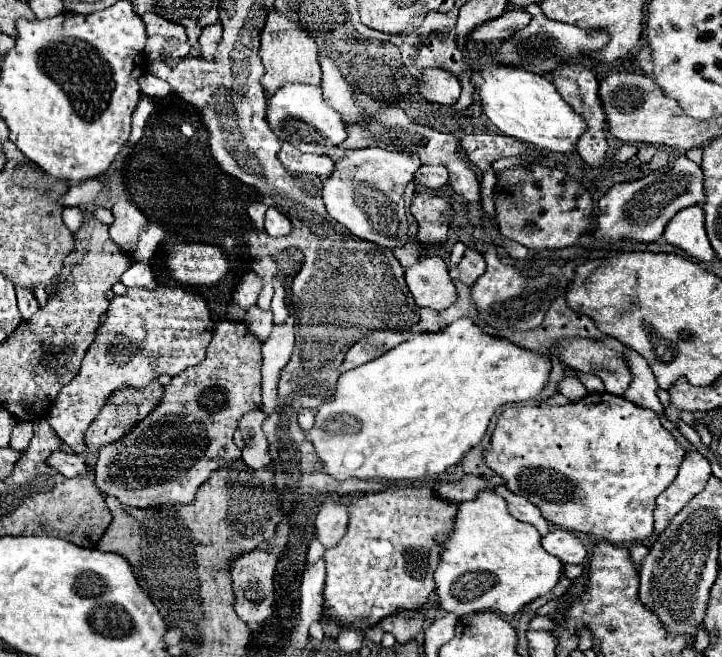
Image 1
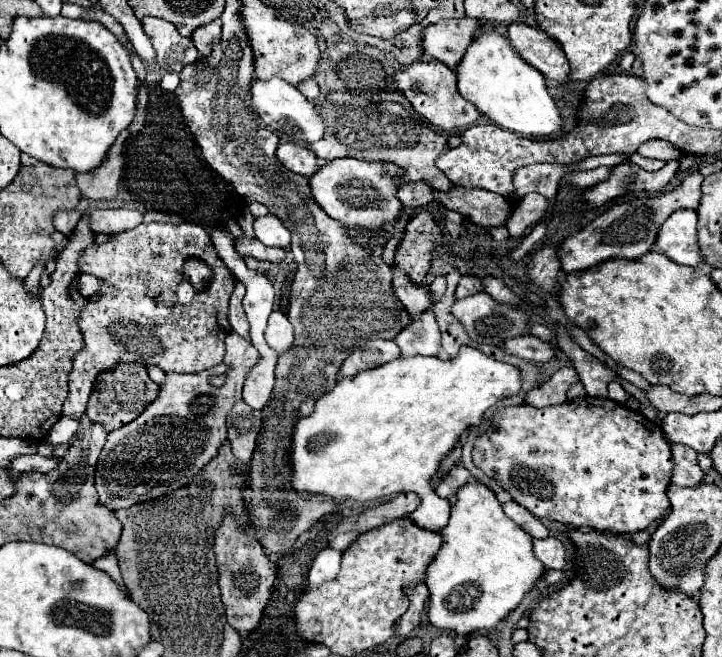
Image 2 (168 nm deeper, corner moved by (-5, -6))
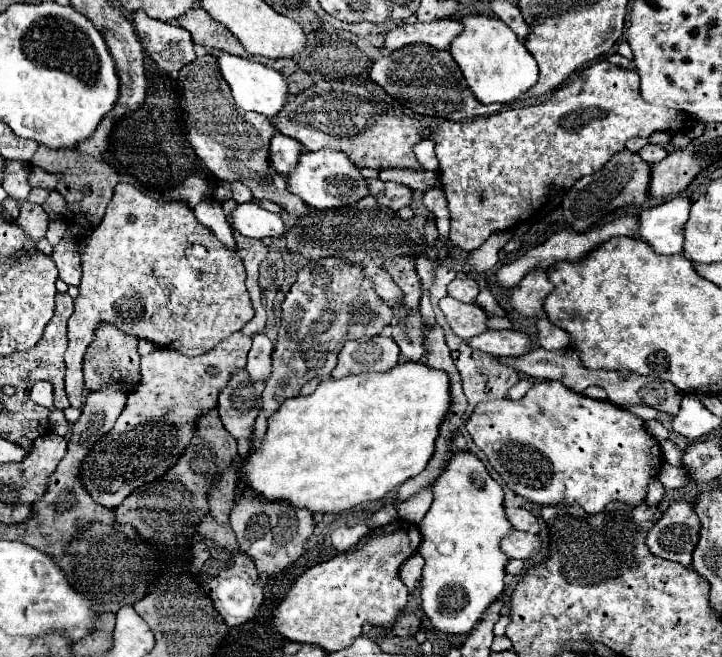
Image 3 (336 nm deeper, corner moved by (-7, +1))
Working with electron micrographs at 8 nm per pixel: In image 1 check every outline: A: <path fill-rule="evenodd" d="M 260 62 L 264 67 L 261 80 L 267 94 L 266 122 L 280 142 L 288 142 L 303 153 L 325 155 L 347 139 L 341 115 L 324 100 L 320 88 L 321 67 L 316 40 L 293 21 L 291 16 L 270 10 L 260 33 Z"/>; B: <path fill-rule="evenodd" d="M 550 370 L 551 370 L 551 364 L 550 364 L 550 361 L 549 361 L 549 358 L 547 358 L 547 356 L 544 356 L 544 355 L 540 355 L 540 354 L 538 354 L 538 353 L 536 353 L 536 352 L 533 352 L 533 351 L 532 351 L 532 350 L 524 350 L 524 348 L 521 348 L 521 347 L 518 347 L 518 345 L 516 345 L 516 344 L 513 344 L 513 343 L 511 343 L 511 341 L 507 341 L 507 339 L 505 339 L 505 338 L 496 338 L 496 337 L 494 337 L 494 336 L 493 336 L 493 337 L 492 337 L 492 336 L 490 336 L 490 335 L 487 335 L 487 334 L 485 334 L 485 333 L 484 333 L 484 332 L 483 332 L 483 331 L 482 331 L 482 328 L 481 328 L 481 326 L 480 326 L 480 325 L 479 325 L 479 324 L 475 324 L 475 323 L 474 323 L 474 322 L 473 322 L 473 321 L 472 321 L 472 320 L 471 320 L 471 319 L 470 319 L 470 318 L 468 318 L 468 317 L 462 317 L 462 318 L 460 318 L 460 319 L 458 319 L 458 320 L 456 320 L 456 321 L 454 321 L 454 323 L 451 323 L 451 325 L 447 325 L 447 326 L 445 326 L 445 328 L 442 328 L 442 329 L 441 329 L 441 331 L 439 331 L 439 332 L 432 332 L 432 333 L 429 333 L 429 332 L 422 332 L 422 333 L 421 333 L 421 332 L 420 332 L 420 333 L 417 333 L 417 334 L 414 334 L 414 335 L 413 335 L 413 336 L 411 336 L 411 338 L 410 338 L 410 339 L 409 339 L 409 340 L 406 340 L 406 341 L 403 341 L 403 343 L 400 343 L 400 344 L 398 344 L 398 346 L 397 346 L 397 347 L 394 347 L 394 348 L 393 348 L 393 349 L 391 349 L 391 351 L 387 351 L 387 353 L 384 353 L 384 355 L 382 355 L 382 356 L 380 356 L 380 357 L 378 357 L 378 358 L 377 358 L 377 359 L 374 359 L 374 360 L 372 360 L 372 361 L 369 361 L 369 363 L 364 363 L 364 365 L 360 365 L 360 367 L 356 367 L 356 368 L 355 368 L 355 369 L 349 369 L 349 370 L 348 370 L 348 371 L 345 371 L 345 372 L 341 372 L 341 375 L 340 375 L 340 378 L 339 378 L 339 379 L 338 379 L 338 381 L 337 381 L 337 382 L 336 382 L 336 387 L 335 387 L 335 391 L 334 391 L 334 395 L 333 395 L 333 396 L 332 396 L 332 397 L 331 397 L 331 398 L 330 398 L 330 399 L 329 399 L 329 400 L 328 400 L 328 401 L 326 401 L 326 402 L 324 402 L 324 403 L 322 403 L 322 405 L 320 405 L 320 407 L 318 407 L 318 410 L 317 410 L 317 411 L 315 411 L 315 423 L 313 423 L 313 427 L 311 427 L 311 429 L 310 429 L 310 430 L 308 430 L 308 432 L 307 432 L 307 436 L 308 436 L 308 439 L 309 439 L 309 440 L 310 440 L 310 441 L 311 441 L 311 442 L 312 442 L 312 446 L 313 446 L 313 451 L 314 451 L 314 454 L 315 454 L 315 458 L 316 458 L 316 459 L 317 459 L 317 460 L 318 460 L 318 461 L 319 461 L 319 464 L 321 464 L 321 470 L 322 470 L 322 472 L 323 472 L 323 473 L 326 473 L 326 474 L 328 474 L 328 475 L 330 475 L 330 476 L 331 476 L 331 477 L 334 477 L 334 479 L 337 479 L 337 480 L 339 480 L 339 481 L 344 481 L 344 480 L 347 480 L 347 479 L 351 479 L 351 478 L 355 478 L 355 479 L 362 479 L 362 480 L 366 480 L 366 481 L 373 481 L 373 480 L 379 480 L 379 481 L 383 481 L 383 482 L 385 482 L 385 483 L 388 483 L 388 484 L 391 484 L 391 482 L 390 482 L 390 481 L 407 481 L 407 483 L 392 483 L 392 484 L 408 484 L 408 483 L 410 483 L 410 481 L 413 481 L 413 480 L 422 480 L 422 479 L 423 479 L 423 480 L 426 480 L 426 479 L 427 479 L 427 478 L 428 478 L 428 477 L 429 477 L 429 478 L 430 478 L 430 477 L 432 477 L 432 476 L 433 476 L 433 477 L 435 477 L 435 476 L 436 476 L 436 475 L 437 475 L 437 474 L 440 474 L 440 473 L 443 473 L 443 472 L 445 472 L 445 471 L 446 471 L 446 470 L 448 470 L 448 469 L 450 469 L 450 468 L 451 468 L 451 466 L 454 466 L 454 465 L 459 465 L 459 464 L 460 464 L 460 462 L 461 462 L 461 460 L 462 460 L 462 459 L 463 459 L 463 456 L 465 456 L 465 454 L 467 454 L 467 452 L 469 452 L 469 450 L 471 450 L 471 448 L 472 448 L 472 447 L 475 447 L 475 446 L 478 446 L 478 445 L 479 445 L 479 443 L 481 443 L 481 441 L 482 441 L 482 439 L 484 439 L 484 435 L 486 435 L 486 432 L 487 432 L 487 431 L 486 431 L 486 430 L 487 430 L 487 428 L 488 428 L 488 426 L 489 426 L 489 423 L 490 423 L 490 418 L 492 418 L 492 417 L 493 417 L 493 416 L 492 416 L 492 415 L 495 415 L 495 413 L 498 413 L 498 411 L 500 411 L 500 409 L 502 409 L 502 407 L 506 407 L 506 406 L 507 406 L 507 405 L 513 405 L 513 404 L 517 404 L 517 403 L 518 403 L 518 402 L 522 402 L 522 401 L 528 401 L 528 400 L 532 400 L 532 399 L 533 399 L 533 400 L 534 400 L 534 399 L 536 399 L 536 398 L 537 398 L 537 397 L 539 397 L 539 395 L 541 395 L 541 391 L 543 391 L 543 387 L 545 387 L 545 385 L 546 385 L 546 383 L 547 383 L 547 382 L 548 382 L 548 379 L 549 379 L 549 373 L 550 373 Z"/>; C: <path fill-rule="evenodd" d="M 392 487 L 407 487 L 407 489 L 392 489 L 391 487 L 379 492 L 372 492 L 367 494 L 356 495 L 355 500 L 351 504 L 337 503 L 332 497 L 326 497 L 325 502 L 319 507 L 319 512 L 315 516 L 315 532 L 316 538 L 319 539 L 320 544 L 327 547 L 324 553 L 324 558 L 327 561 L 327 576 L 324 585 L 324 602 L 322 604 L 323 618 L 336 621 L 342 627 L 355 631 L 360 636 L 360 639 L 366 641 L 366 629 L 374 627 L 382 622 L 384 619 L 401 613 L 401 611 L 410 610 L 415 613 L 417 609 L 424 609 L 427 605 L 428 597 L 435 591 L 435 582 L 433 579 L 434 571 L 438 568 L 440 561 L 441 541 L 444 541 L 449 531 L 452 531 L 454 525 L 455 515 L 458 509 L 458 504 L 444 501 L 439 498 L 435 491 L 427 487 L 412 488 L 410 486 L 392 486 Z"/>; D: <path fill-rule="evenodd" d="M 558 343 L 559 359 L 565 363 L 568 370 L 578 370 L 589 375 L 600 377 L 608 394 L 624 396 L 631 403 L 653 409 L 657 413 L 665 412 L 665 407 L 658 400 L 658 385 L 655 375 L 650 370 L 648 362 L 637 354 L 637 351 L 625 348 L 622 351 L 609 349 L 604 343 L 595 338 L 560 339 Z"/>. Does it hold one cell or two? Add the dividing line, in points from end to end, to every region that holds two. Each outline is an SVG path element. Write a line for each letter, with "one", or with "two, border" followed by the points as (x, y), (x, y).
A: two, border (318, 86), (310, 83), (286, 81), (272, 94), (267, 95)
B: one
C: two, border (347, 506), (347, 530), (335, 545), (327, 549)
D: two, border (622, 351), (631, 376), (623, 395)

